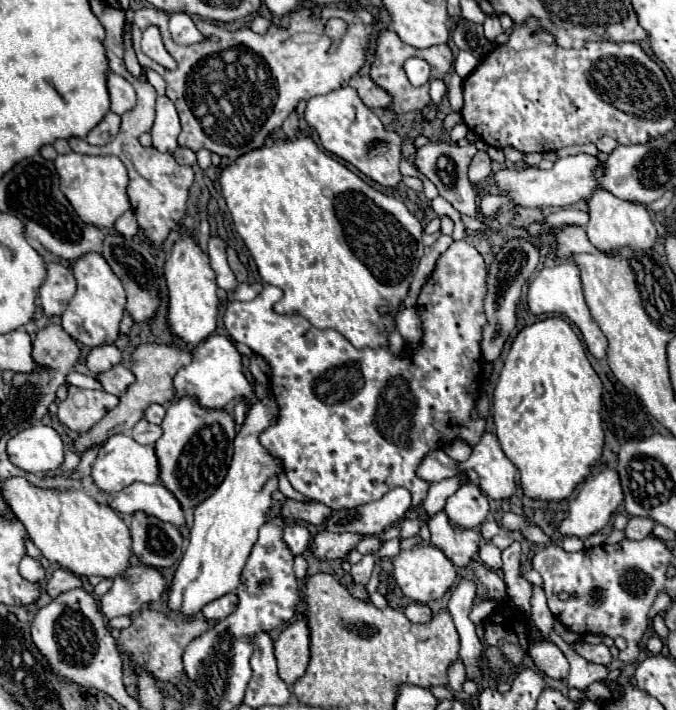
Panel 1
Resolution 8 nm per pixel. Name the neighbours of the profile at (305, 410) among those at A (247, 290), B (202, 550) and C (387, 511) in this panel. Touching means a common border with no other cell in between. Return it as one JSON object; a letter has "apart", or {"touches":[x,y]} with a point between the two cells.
{"A":{"touches":[246,300]},"B":{"touches":[266,427]},"C":{"touches":[381,497]}}

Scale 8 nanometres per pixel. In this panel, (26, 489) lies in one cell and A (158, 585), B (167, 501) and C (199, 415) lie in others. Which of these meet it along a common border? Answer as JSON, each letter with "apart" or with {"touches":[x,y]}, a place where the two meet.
{"A":{"touches":[124,573]},"B":{"touches":[112,508]},"C":"apart"}

